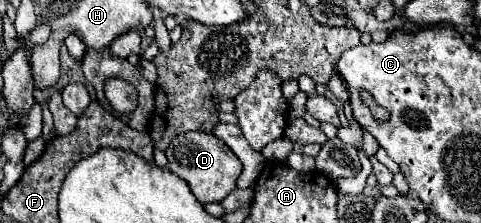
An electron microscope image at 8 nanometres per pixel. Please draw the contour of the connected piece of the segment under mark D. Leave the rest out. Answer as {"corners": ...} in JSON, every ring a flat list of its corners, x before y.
{"corners":[[209,132,177,134,173,142,167,146,165,154,169,160,167,168,189,184,189,188,193,190,195,198,201,204,221,202,235,188,235,182,243,170,243,164,237,156,233,156,233,150,223,140,217,140,217,136]]}

